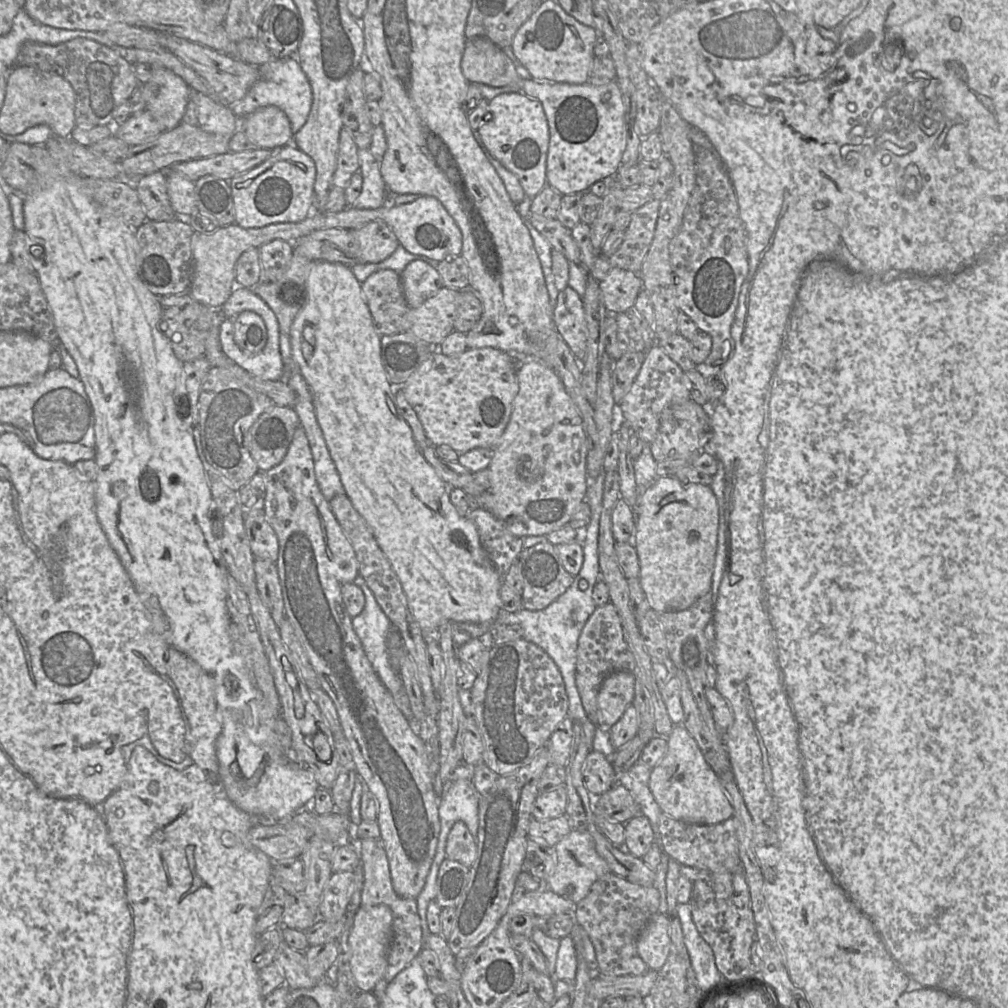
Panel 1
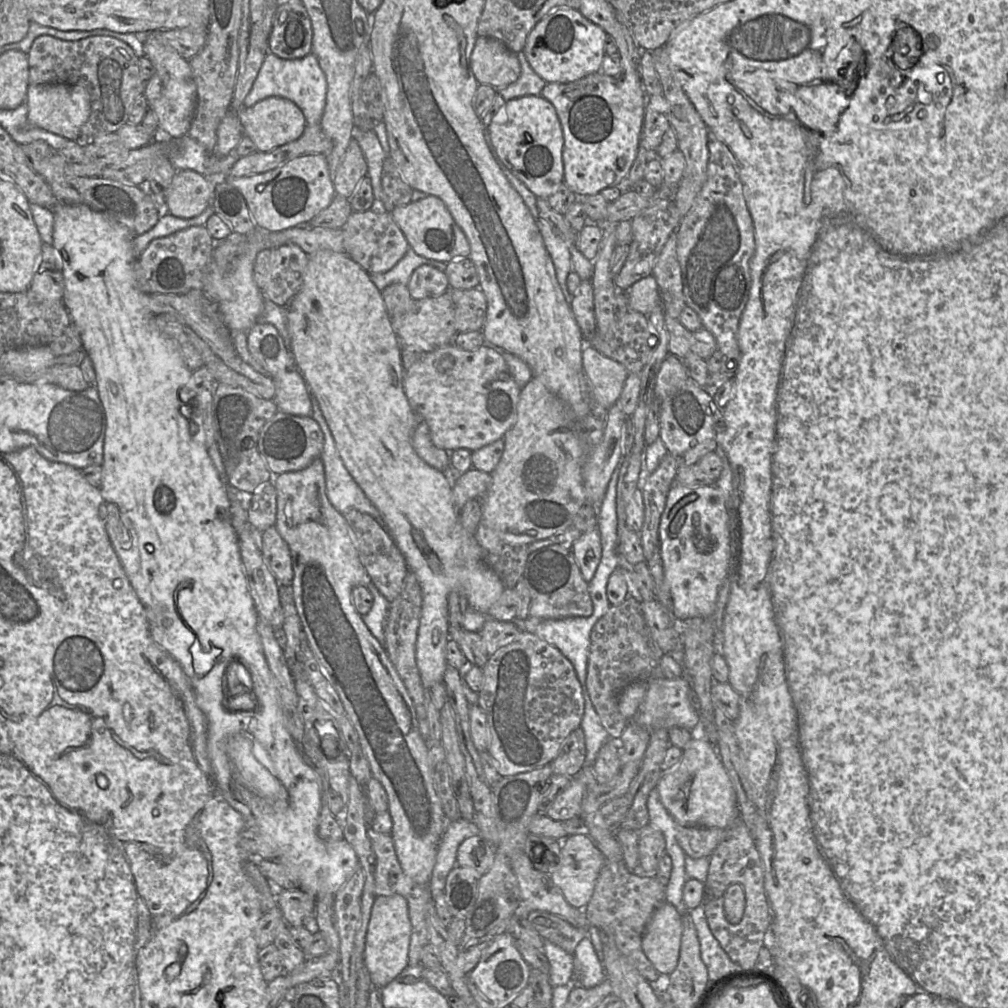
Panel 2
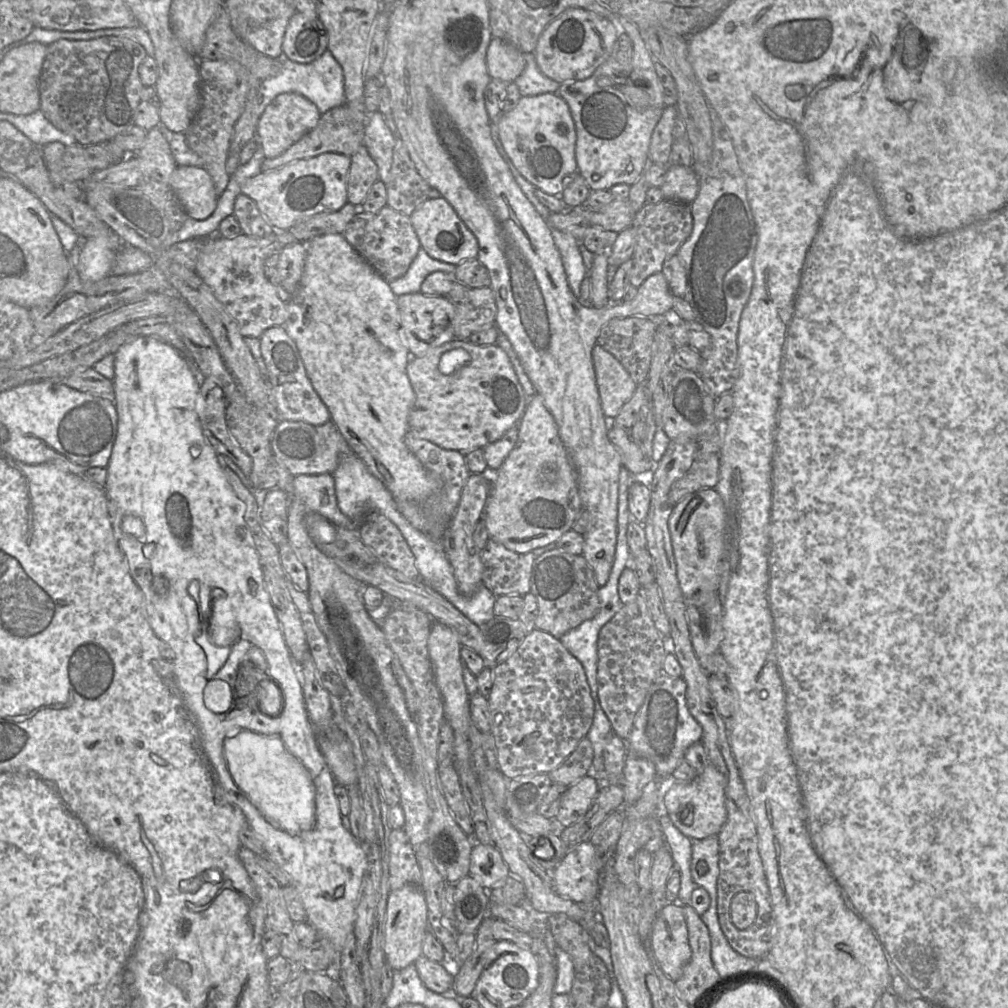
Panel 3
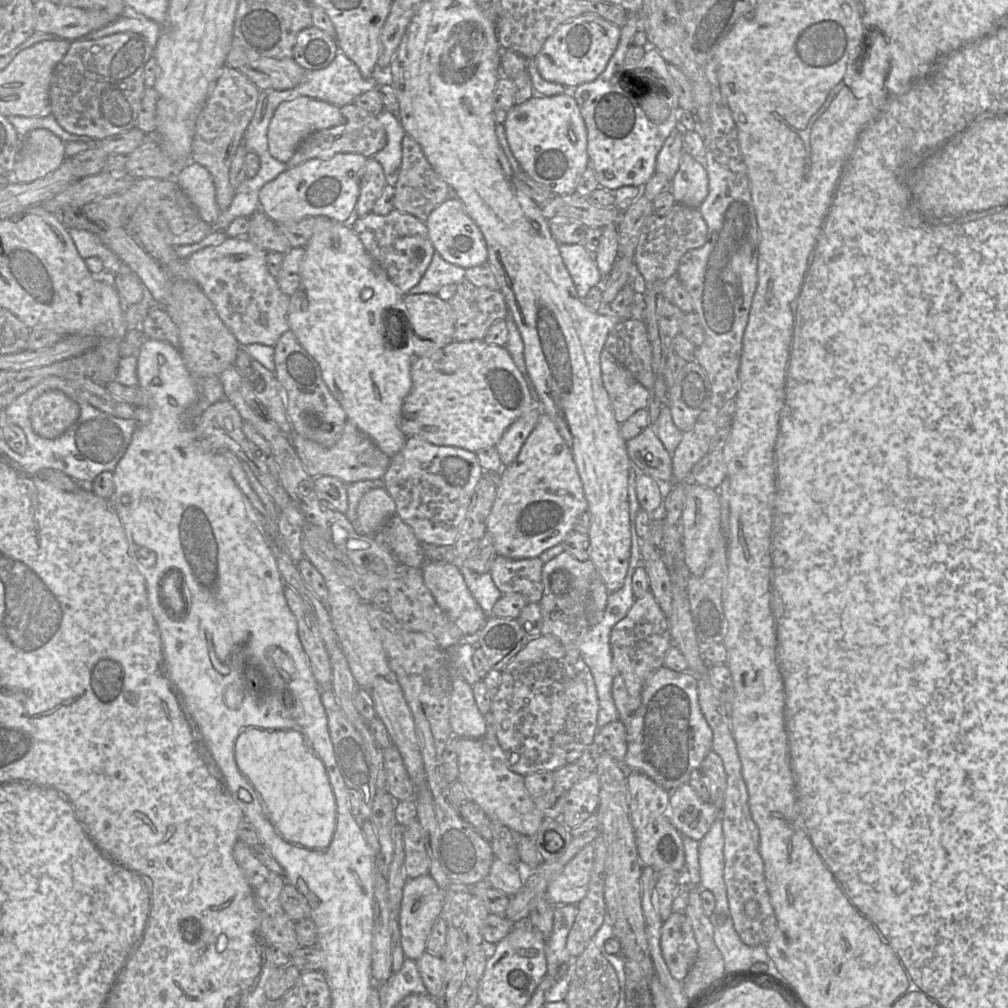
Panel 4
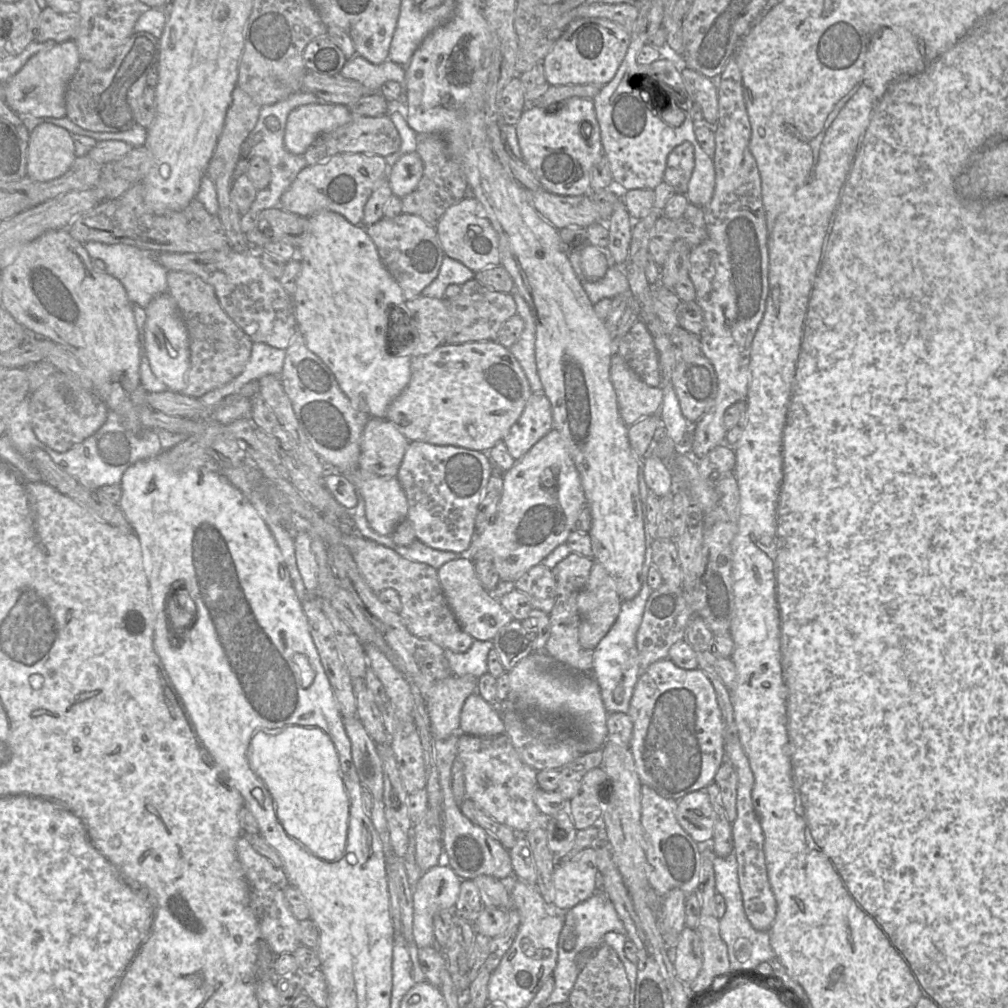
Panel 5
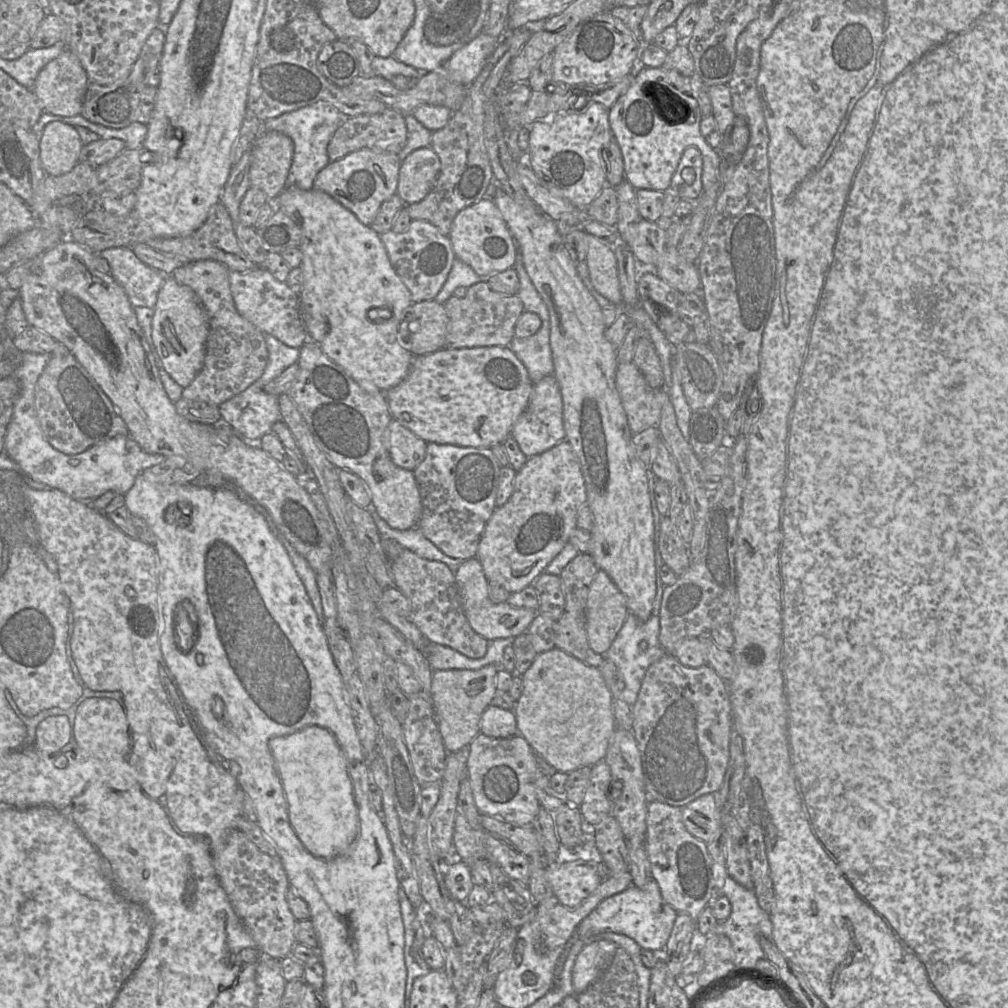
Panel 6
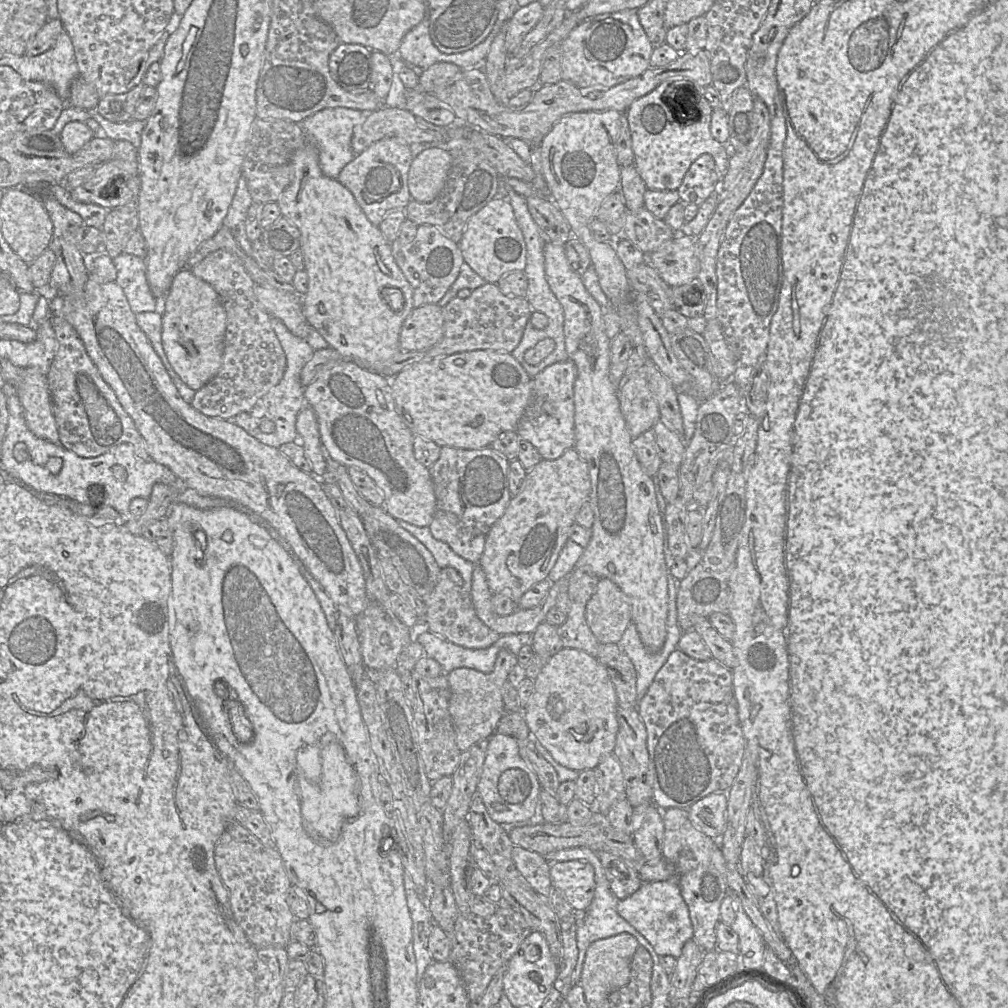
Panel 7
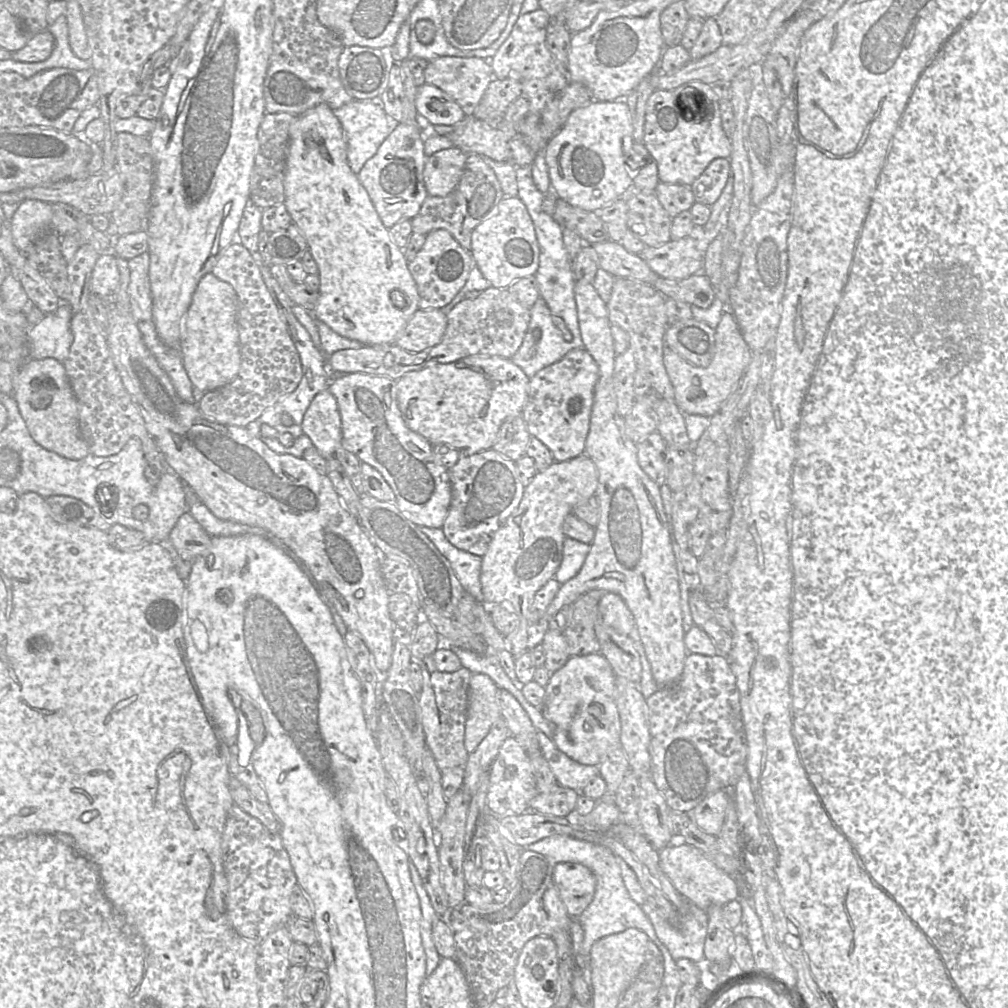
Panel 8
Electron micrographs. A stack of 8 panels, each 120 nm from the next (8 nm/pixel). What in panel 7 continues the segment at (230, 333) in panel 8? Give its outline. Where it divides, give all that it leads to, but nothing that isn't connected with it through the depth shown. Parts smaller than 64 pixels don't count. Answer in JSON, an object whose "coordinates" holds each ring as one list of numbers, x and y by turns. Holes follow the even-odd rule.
{"coordinates":[[190,269,180,270,160,303,162,344,173,370,191,389,197,391,220,370,226,331,226,311,219,295]]}

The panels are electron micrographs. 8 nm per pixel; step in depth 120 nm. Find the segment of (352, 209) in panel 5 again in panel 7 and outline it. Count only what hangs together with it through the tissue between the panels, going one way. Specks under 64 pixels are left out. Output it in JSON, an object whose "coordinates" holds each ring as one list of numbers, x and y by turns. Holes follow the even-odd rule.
{"coordinates":[[383,138,355,155,336,180,353,194,368,220,378,227,388,212,405,208,411,201,407,177,412,160,409,144,398,138]]}

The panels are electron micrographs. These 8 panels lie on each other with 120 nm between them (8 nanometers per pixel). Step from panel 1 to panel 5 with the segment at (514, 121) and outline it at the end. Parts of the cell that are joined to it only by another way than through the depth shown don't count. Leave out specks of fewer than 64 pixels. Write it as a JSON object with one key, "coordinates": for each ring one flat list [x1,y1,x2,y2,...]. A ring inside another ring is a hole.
{"coordinates":[[573,97,563,103,560,109,549,113,547,109,527,106,515,125,519,147,527,166,535,174,543,189,558,195,579,196,590,192,590,176,593,166,599,162,603,146,600,127,591,99]]}

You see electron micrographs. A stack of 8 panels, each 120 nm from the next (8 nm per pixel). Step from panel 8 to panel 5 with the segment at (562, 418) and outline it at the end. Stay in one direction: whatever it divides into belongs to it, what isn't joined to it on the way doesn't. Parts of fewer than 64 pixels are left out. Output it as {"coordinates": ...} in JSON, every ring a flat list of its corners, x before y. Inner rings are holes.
{"coordinates":[[532,393,521,416,503,442,519,461,530,448,553,428,551,404,544,393]]}

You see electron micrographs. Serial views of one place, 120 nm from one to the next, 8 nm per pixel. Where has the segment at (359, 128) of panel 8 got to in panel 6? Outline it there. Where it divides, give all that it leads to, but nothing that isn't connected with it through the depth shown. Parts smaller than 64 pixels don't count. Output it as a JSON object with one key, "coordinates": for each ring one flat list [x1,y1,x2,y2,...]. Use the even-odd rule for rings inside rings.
{"coordinates":[[317,102,315,104,300,108,298,110,284,113,276,118,270,118,265,121,262,121,262,133,267,131,279,131,286,134,293,141,294,155,287,178,287,186,293,185,304,190,313,189,316,175,320,170,322,170,326,165,331,162,327,153,328,144,336,130,345,122,347,117,352,116,346,116,342,114,327,102]]}

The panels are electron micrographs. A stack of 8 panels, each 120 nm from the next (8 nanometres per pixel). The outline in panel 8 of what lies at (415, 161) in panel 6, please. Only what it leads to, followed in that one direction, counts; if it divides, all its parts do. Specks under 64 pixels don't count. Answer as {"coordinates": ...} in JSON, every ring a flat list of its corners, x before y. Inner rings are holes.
{"coordinates":[[456,147,428,156,423,169,423,181,429,196,443,197,455,189,462,176,467,156]]}

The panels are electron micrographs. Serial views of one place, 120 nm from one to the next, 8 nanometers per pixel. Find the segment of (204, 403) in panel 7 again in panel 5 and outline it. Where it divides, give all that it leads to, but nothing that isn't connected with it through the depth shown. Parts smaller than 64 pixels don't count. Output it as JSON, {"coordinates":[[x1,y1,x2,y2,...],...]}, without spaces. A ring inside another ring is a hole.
{"coordinates":[[168,272,168,292,176,301,189,335,190,369,186,388,180,394,200,398,240,375,248,363,253,342,221,307,213,286,199,276]]}

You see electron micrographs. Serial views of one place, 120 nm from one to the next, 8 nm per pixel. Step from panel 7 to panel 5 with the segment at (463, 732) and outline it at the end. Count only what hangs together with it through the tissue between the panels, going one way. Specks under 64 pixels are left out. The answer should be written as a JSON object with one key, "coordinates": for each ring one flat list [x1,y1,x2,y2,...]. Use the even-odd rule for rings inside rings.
{"coordinates":[[454,674,436,682,426,696,434,738,444,739,460,732,460,714,466,699,477,691,478,678]]}

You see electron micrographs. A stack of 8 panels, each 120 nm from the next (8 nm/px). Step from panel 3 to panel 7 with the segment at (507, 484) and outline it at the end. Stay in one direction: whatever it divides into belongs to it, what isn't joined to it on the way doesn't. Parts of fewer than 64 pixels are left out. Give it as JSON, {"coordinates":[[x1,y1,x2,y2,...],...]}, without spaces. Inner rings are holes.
{"coordinates":[[574,448,567,449,555,460,542,459,527,470,520,490,511,498,503,515,488,531,483,553,477,563,483,570,492,593,502,592,517,603,533,585,547,579,561,549,569,540,569,531,575,523,578,510,589,500,590,490,588,464,579,457]]}

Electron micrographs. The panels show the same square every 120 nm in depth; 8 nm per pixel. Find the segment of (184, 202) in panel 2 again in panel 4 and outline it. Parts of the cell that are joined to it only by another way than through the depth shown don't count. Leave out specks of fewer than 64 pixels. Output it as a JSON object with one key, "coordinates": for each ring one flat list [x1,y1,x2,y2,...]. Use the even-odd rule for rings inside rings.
{"coordinates":[[193,162,180,171,176,182,189,197,200,218,210,225,215,223,220,209,210,172,204,166]]}

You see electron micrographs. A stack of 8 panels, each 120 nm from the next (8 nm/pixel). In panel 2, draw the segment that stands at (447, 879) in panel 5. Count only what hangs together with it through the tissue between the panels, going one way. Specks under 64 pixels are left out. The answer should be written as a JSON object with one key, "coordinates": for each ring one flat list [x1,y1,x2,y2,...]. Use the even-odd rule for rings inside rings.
{"coordinates":[[394,894,376,898,368,924,363,957,375,988,385,987,408,967,411,930,408,903,403,896]]}

